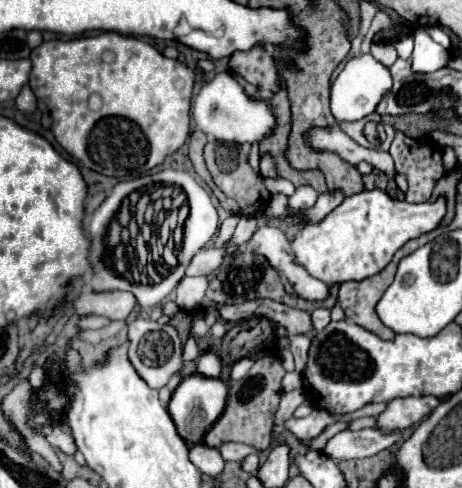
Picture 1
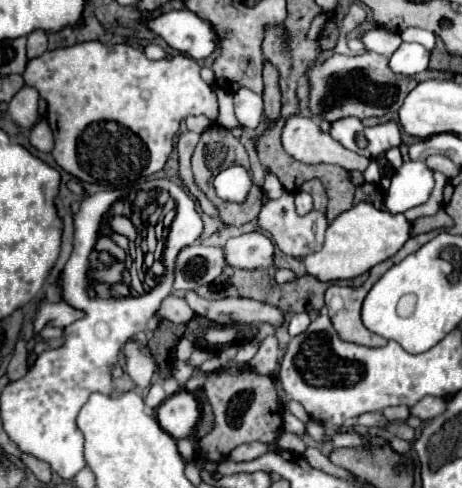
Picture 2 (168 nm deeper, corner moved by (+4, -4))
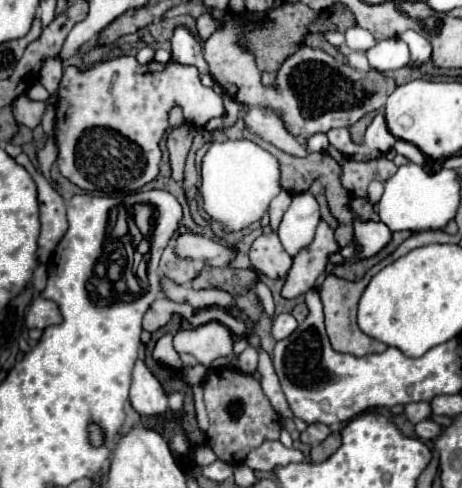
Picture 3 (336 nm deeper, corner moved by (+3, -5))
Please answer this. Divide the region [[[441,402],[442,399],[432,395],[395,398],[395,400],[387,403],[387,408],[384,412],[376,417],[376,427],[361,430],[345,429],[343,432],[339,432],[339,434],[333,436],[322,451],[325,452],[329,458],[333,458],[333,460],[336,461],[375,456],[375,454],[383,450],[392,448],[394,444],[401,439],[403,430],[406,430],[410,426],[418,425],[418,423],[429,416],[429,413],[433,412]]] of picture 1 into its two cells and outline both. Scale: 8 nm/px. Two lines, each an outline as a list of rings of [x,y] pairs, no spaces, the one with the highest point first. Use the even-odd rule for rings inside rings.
[[[432,395],[395,398],[387,403],[384,412],[376,417],[376,427],[385,433],[406,430],[410,426],[418,425],[441,402],[442,399]]]
[[[377,427],[345,429],[333,436],[322,451],[336,461],[370,458],[392,448],[401,439],[401,434],[401,430],[385,433]]]

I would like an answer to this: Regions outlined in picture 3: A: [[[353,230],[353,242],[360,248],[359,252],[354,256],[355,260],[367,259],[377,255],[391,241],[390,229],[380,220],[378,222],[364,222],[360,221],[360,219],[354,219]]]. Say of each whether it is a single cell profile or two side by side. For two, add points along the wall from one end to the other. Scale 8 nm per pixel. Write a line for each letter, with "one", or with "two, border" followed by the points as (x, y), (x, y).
A: one

